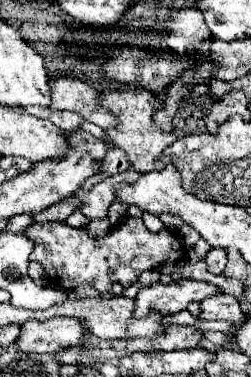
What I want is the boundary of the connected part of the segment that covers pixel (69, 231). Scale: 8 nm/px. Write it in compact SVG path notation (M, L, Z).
M134 217L124 219L118 227L114 227L114 231L98 239L88 237L84 229L74 229L58 221L32 223L26 229L26 235L30 235L36 243L32 261L42 263L48 281L60 289L90 285L100 293L104 293L110 289L110 283L122 283L124 287L128 287L140 277L140 273L148 269L156 269L162 263L182 261L186 255L178 231L162 229L158 233L152 233L146 229L142 219L134 219Z

